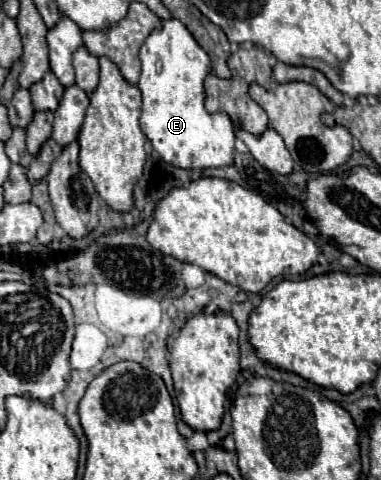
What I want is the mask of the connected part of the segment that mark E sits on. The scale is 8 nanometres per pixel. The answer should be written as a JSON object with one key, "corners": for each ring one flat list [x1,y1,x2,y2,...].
{"corners":[[177,18,163,20,163,26,153,30,147,40,141,46,141,78,139,78,139,90,143,94,143,108,141,108,141,130,153,144,153,148,161,154,161,158,173,166,181,168,215,168,225,166,233,158,233,122,225,112,207,112,205,110,205,92,203,92,203,80,211,72,211,60,207,52,197,44,197,40,191,36,191,32,185,28,185,24]]}

